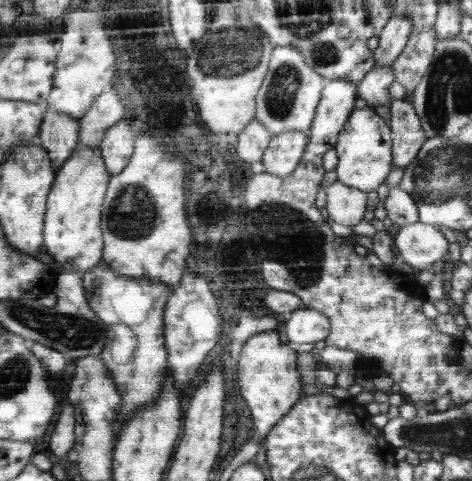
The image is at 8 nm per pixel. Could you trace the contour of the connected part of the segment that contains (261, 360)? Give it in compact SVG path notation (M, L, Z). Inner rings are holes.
M275 331L255 333L241 348L241 376L238 376L241 396L245 399L255 423L256 437L264 438L299 403L301 382L297 374L297 356L291 348L281 348Z

